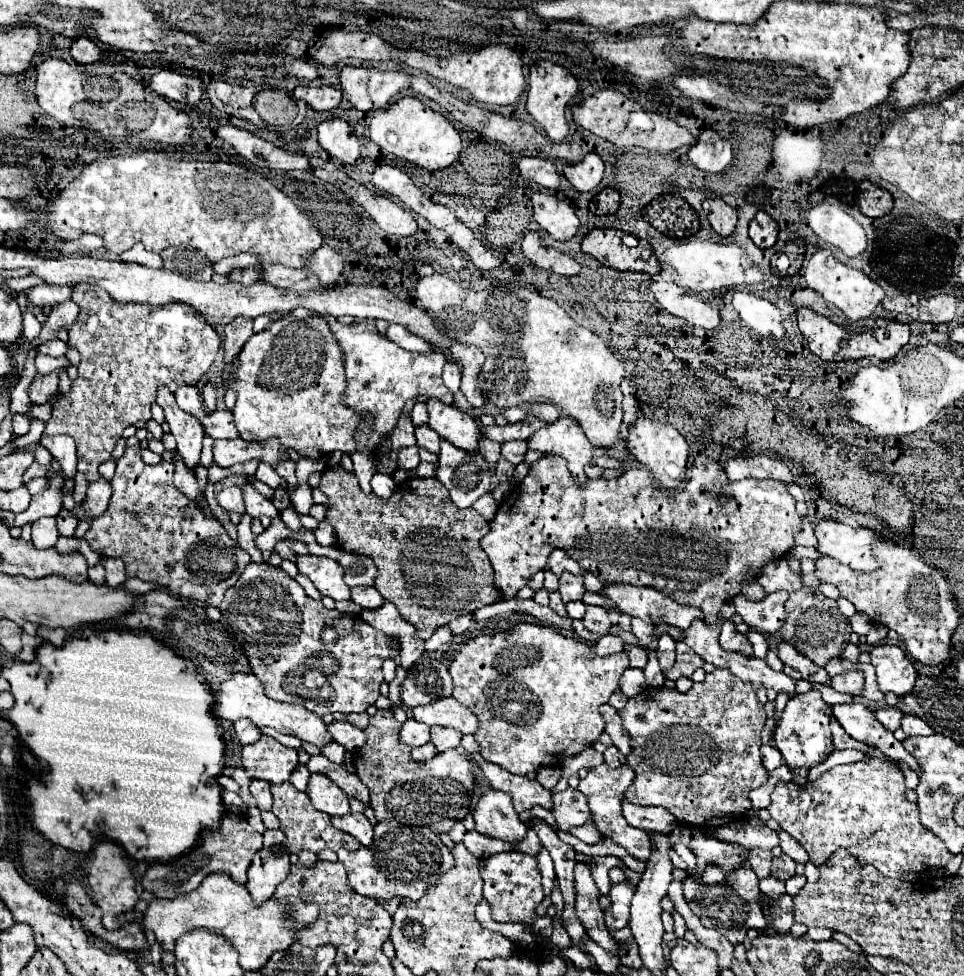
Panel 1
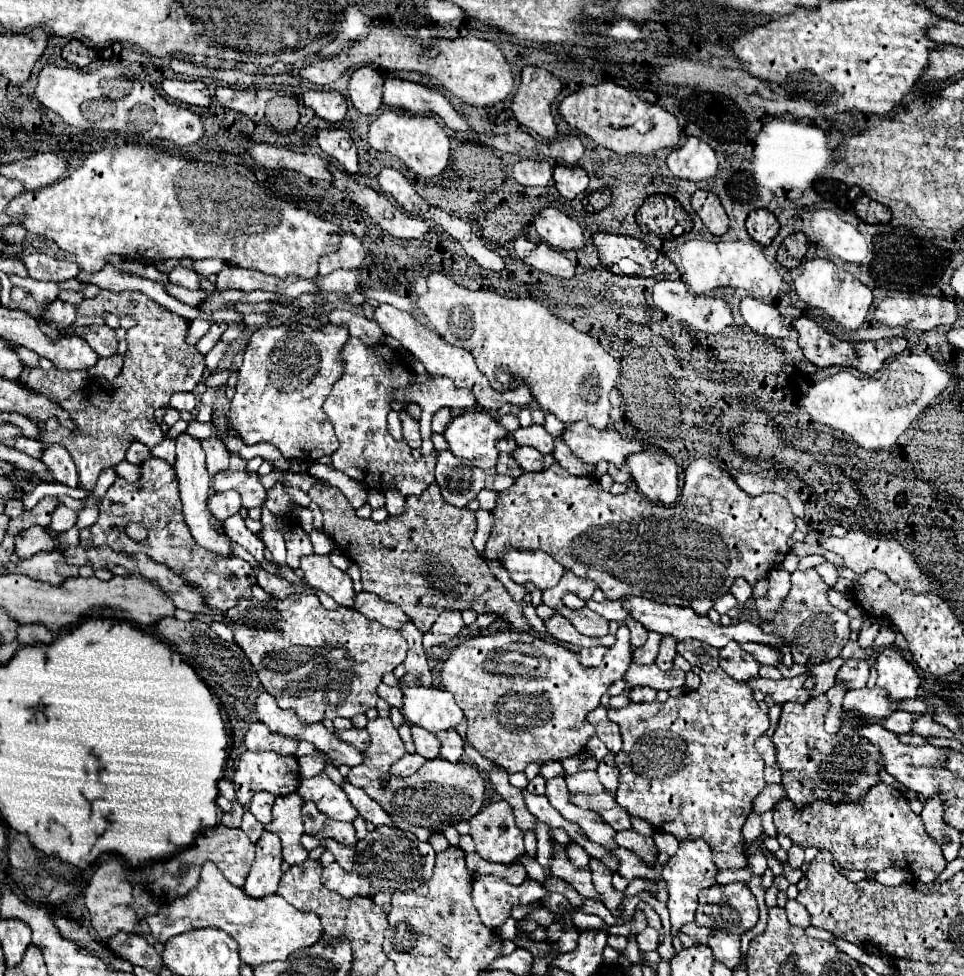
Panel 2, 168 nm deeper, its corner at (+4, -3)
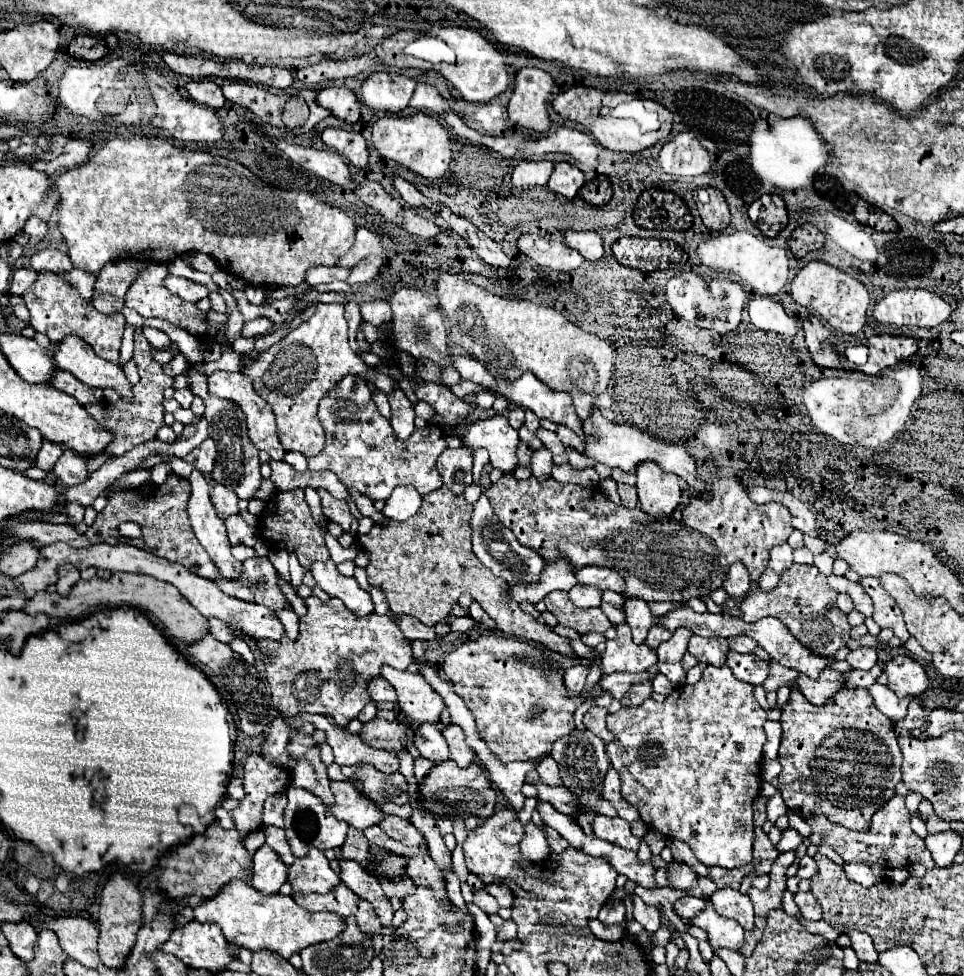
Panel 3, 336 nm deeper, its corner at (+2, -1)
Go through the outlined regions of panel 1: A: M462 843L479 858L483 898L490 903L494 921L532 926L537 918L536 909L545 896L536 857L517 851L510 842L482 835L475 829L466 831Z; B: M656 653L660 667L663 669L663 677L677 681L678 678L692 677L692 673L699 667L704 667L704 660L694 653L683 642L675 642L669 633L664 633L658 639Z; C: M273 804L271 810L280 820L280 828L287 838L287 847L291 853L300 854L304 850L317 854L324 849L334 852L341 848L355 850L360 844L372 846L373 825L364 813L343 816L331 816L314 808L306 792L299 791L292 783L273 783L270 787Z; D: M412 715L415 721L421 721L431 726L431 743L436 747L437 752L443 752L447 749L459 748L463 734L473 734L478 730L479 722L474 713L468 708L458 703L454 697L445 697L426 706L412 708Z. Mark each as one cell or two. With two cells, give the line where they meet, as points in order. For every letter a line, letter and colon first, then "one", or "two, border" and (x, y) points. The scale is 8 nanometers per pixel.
A: two, border (515, 850), (500, 851), (479, 858)
B: two, border (676, 642), (673, 664), (663, 671)
C: two, border (332, 816), (330, 820), (337, 828), (348, 832), (361, 843)
D: two, border (431, 726), (433, 724), (448, 726), (455, 728), (462, 734)

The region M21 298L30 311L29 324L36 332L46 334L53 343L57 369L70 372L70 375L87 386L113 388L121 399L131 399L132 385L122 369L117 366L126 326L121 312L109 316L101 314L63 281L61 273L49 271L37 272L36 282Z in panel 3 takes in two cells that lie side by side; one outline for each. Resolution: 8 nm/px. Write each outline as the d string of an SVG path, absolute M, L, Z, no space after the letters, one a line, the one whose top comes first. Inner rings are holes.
M49 271L37 272L36 282L21 298L30 311L29 324L36 332L46 334L53 345L61 343L67 335L75 335L83 339L95 355L108 362L118 362L126 326L121 312L109 316L101 314L91 303L86 303L66 281L63 281L61 273Z
M67 335L61 343L53 345L53 349L57 369L70 372L70 375L87 386L100 389L113 388L121 399L131 399L132 385L122 369L117 363L108 362L95 355L83 339Z

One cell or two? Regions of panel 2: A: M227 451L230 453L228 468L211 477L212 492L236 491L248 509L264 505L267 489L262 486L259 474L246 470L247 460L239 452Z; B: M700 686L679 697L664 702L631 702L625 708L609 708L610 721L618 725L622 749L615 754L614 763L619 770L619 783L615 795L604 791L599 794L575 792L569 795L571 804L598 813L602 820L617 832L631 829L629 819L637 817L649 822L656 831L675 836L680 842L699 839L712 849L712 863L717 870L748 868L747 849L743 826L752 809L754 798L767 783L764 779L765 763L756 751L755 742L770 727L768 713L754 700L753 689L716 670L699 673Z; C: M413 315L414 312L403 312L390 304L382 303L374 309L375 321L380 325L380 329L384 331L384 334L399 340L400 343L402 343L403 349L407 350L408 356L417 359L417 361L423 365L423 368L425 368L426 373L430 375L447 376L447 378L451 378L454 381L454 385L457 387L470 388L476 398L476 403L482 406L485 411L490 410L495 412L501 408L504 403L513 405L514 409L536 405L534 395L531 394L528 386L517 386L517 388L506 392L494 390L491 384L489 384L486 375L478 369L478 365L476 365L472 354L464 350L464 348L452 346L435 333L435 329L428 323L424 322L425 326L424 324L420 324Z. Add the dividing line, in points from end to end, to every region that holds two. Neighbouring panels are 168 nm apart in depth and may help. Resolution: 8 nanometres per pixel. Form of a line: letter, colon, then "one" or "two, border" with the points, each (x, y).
A: one
B: two, border (615, 795), (614, 799), (631, 816)
C: one

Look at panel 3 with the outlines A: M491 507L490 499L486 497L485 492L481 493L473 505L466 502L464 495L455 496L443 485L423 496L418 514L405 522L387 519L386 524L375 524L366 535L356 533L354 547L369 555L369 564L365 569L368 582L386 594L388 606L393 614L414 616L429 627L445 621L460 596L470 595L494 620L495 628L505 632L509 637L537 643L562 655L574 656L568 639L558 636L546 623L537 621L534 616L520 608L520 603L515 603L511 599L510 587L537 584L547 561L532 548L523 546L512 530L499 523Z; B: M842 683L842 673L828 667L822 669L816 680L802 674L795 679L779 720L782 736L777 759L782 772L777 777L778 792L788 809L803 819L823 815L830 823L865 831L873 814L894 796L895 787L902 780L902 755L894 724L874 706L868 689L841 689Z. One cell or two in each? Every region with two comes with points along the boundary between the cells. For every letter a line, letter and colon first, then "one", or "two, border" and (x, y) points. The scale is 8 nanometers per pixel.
A: two, border (473, 505), (470, 516), (473, 554), (496, 576), (502, 578), (511, 586)
B: two, border (792, 688), (797, 689), (811, 703), (818, 705), (824, 704), (841, 690)

